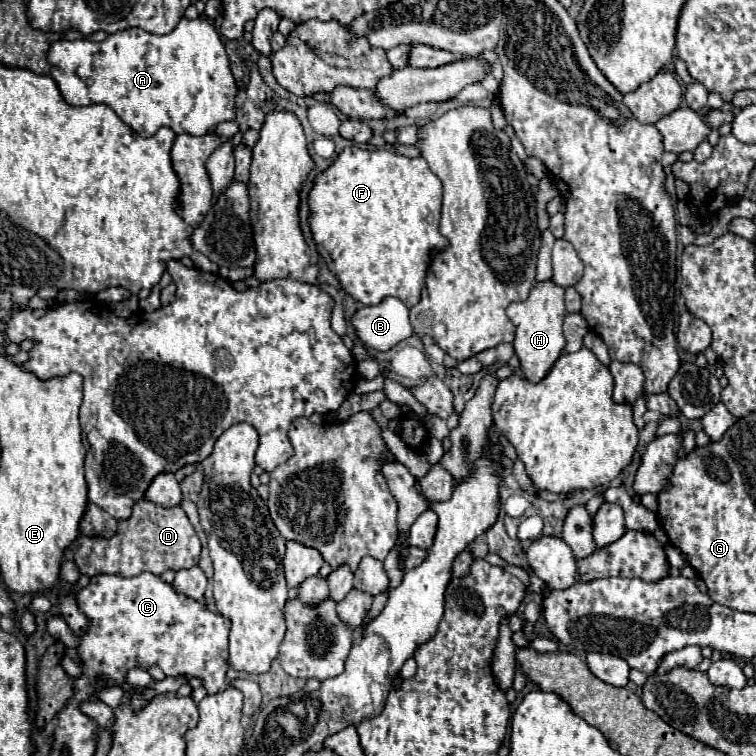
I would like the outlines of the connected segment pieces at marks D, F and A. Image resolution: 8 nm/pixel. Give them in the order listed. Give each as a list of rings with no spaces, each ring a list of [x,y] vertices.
[[[140,499],[134,503],[132,515],[118,521],[114,537],[102,539],[78,533],[78,537],[70,545],[70,551],[74,553],[74,563],[78,565],[78,571],[82,575],[94,577],[100,573],[120,571],[126,577],[134,577],[142,571],[162,575],[166,569],[180,571],[194,567],[200,559],[202,543],[180,505],[160,507],[148,499]]]
[[[352,145],[352,147],[346,147],[332,163],[328,169],[320,171],[314,179],[314,185],[308,193],[308,209],[310,209],[310,215],[308,215],[308,225],[310,225],[310,231],[312,231],[312,239],[318,247],[318,253],[328,259],[328,267],[332,263],[332,271],[336,273],[342,289],[352,295],[358,303],[362,305],[376,305],[378,301],[382,301],[384,297],[398,297],[400,301],[404,301],[408,307],[416,305],[420,301],[420,291],[424,289],[424,277],[426,277],[426,267],[428,267],[428,261],[430,261],[430,249],[442,249],[448,245],[446,239],[442,239],[440,231],[438,231],[438,221],[441,216],[441,204],[442,204],[442,183],[428,169],[428,163],[422,159],[422,157],[416,157],[416,159],[408,159],[404,155],[398,155],[394,151],[384,151],[384,149],[378,149],[378,151],[370,151],[370,149],[364,149],[364,147],[358,147],[358,145]]]
[[[186,19],[174,27],[172,33],[154,35],[140,27],[124,29],[110,35],[106,41],[96,43],[88,39],[60,39],[48,49],[48,61],[52,63],[50,77],[56,81],[62,97],[70,105],[92,105],[104,103],[116,111],[116,115],[138,135],[150,137],[160,127],[170,127],[176,135],[206,135],[216,123],[230,121],[236,117],[234,95],[236,83],[230,71],[230,61],[226,49],[220,41],[218,31],[206,19]]]

